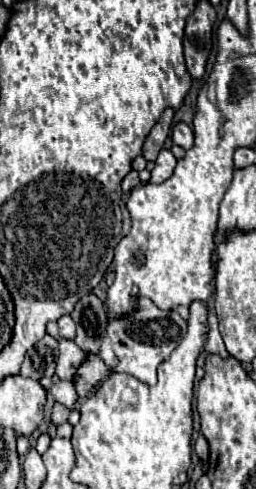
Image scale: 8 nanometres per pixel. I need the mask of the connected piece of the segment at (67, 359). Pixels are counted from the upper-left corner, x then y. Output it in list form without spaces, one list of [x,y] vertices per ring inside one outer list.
[[[59,338],[59,358],[57,358],[57,374],[65,380],[71,380],[75,370],[81,366],[81,362],[85,360],[85,352],[73,342],[73,340],[65,340]]]

